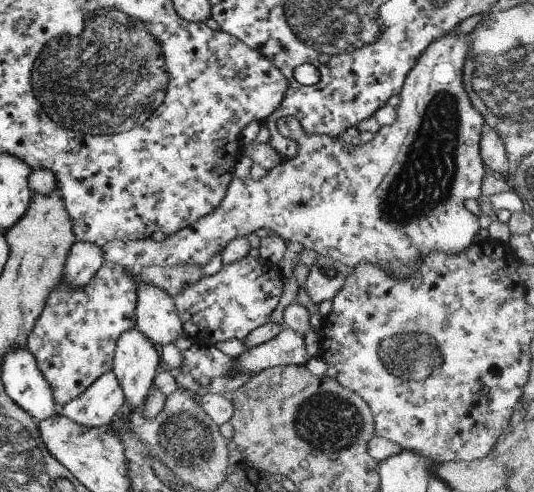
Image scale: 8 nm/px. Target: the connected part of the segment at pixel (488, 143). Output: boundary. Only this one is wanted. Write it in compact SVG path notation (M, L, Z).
M483 128L478 142L478 151L484 166L503 177L509 176L511 167L505 156L504 144L493 129Z

